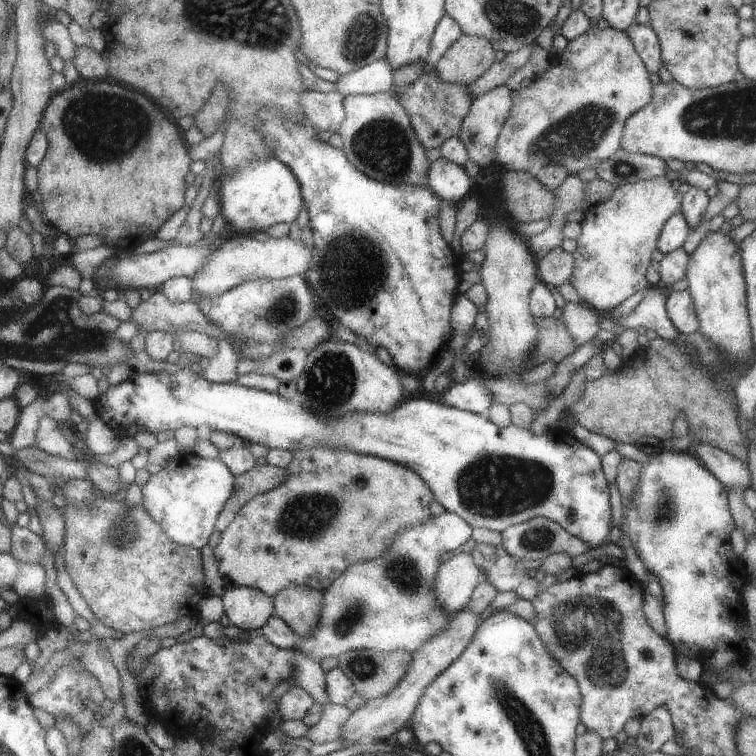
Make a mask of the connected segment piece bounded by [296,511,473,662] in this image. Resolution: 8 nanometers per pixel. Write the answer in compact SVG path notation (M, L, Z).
M445 511L431 517L424 524L413 526L395 535L394 546L378 560L362 561L350 565L336 580L323 591L323 601L318 624L305 637L299 638L296 648L307 657L320 662L330 656L337 658L345 652L356 649L372 649L390 652L396 649L416 649L436 636L451 621L454 615L447 615L434 600L433 582L438 570L439 556L444 552L458 550L471 538L473 528L457 514Z

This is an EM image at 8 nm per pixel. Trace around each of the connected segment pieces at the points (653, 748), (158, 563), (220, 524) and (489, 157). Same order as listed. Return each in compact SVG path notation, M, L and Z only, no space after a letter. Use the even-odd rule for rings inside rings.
M661 706L641 718L640 732L636 737L635 746L644 752L658 752L674 736L670 711Z
M101 494L92 507L75 507L70 503L64 511L68 518L64 552L67 570L88 606L104 624L130 634L156 630L187 614L199 619L201 602L210 596L202 549L178 544L144 504L128 508L116 496Z
M257 465L242 476L237 476L237 490L222 511L217 522L217 530L223 533L239 516L240 511L257 494L276 488L287 479L287 470L272 465Z
M500 85L477 96L462 121L460 132L457 135L466 147L468 158L480 168L486 168L494 162L495 144L502 125L508 118L510 106L512 106L511 92L508 88Z

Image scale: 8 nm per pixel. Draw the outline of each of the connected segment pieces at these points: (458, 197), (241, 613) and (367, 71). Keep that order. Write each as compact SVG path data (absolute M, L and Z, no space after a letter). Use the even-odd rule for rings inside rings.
M439 157L429 164L427 186L440 199L461 205L469 194L470 177L463 166Z
M227 586L223 601L230 623L242 631L261 629L273 615L273 597L245 586Z
M386 58L371 62L358 70L340 75L335 82L343 96L383 93L393 85L394 69Z

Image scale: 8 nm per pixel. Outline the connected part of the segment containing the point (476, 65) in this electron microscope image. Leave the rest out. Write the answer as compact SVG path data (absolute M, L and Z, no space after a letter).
M463 33L433 69L443 81L468 86L495 63L495 54L487 38Z

